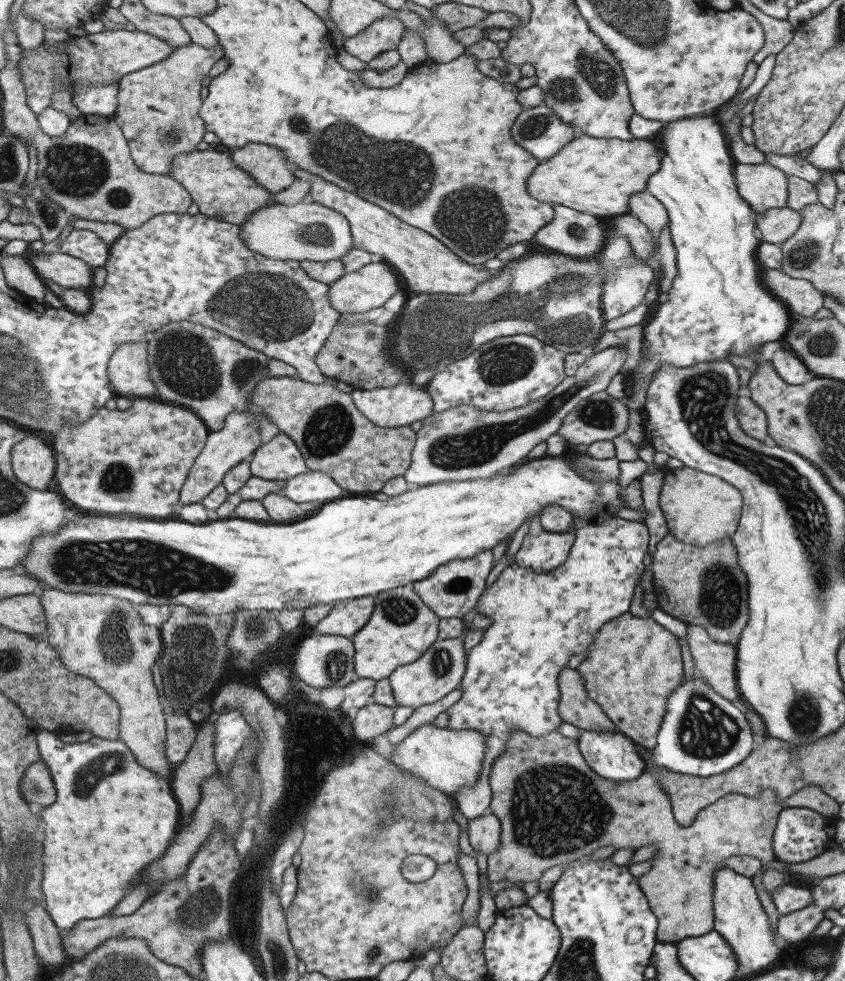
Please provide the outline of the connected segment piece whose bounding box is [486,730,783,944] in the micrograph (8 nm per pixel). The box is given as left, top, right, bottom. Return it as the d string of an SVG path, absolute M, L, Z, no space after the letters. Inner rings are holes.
M520 730L510 732L506 749L493 761L488 776L489 812L500 822L498 847L486 856L488 880L510 880L518 884L537 881L544 870L585 857L600 846L613 846L615 852L620 848L631 849L633 852L641 845L655 844L657 853L651 857L653 865L637 880L649 909L657 919L657 943L676 944L685 938L699 937L711 932L714 924L714 872L725 867L724 860L728 856L754 856L762 865L774 860L772 832L783 805L768 788L762 790L758 796L726 794L725 797L711 802L705 809L699 810L689 826L679 826L672 817L670 798L662 789L659 780L657 773L645 770L629 781L604 779L587 766L578 751L577 739L563 737L556 730L543 736L528 736Z

